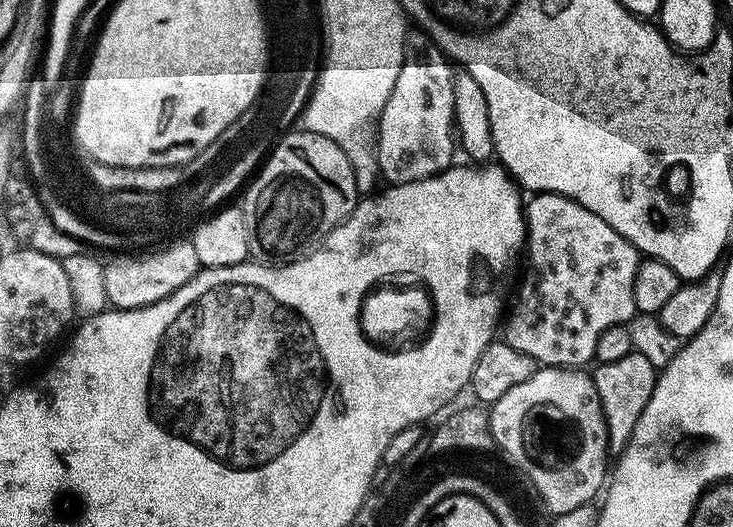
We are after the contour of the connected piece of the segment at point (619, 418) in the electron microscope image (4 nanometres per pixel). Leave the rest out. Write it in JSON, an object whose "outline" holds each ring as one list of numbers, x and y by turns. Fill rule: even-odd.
{"outline":[[628,350,625,356,617,360,608,360,605,364,597,363,596,372,591,373,594,386,598,390,598,398,602,402,604,421,608,426,608,447,613,453,623,453,628,439,634,434,634,426,638,426,638,418,642,418,642,410,646,410,646,402,650,402,650,394,658,386,658,370,650,366,650,362,639,350]]}

